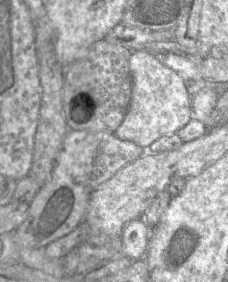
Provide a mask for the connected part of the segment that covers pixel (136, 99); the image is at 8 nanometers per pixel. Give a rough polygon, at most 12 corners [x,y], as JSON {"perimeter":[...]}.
{"perimeter":[[133,50],[131,100],[114,134],[146,149],[191,120],[182,78]]}

